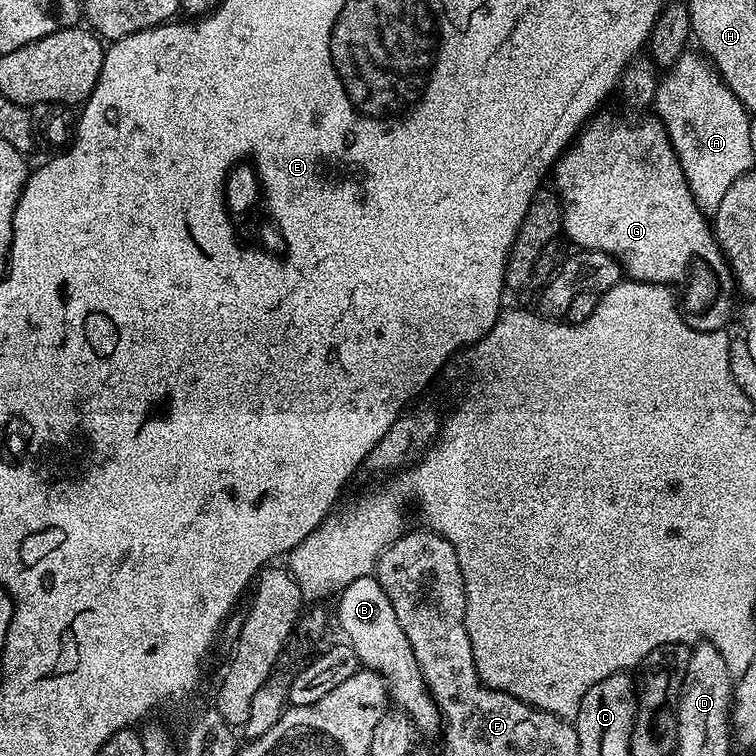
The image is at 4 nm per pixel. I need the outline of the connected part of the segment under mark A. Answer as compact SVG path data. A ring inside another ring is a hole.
M683 52L678 62L660 76L654 112L664 123L698 206L705 214L715 214L726 190L730 190L738 178L753 171L750 113L721 80L715 67L694 52Z

